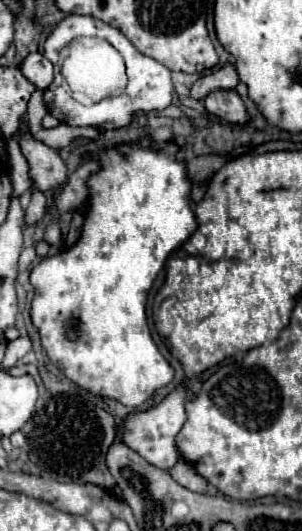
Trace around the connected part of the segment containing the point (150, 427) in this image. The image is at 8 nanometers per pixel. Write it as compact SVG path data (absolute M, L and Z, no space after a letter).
M177 386L161 404L149 408L147 412L133 414L123 424L123 440L129 448L139 452L145 460L155 464L157 468L169 470L177 464L177 450L175 450L175 436L185 424L185 388Z

